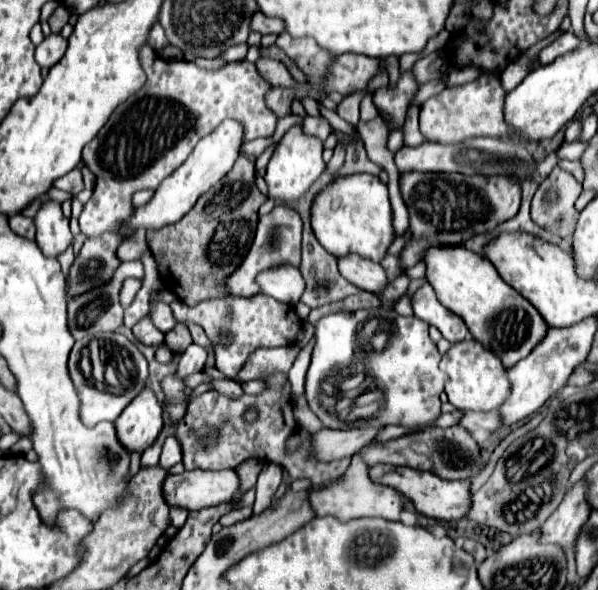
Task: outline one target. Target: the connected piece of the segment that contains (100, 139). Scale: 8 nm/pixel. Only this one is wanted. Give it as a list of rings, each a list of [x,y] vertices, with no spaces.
[[[143,46],[139,50],[139,62],[147,74],[145,86],[127,102],[117,106],[105,128],[97,134],[97,138],[83,148],[83,162],[95,174],[95,192],[79,216],[81,232],[87,236],[101,236],[109,230],[117,232],[117,228],[125,228],[123,220],[133,216],[133,194],[143,188],[155,190],[167,176],[173,174],[173,170],[177,170],[187,160],[195,144],[203,136],[207,136],[217,124],[221,124],[221,120],[239,120],[245,126],[245,142],[255,138],[269,138],[275,132],[277,116],[265,106],[265,94],[271,84],[259,76],[255,64],[241,60],[231,62],[217,72],[205,72],[187,60],[167,62],[159,58],[151,46]]]

